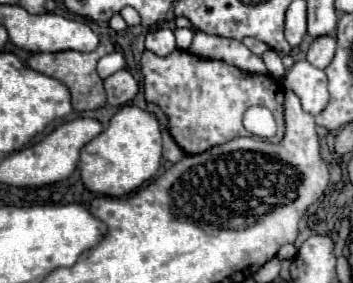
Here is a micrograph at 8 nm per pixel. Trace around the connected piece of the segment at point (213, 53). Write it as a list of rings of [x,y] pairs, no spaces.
[[[196,31],[188,51],[196,57],[202,57],[202,59],[224,61],[224,63],[234,65],[234,67],[248,71],[248,73],[268,73],[262,59],[256,57],[254,53],[250,53],[236,39],[224,39],[224,37],[216,37],[216,35]]]

